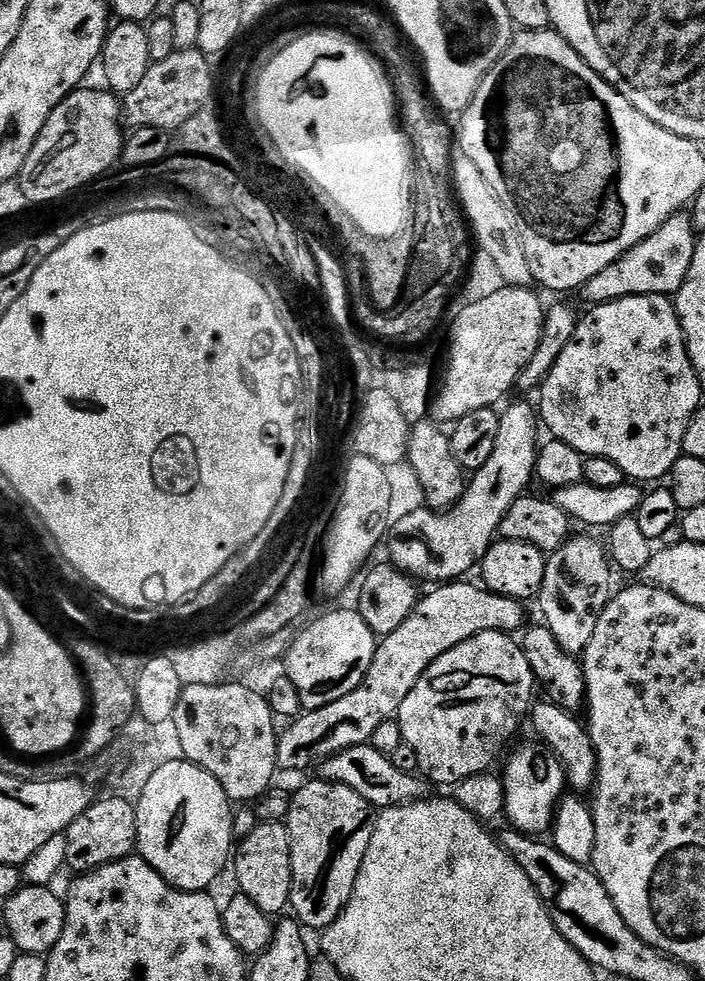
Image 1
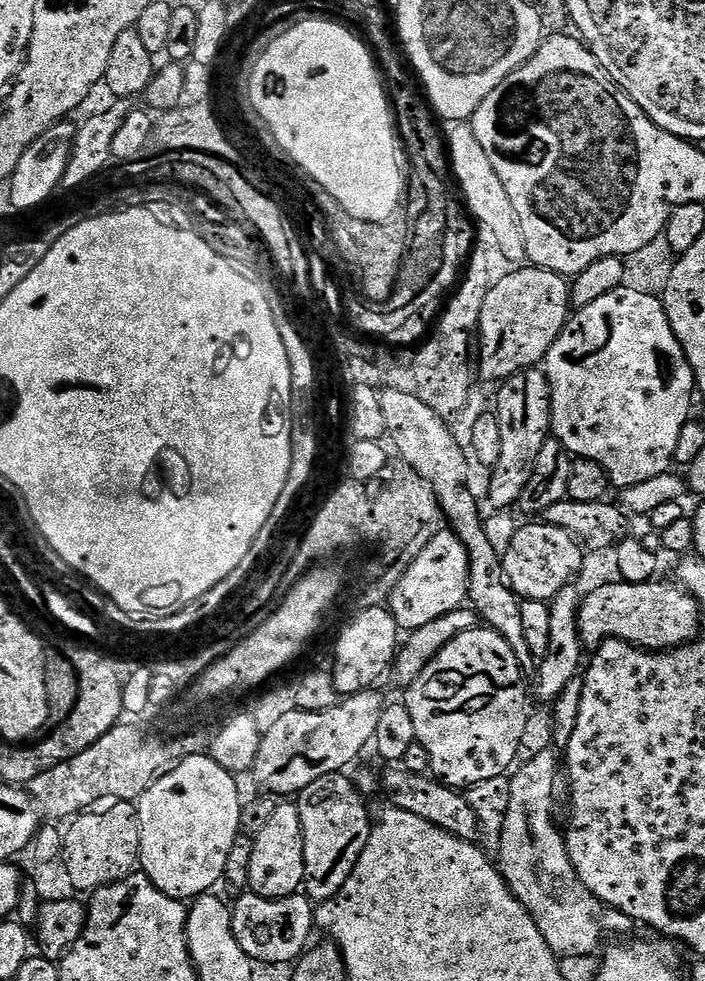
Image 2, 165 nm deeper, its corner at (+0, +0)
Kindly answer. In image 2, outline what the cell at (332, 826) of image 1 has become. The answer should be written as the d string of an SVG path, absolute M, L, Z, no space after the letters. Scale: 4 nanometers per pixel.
M331 772L303 788L298 793L296 809L302 818L304 838L304 875L303 891L309 900L319 902L329 900L346 886L346 878L354 870L362 850L374 827L373 817L368 817L366 796L356 787L355 779L339 772Z

